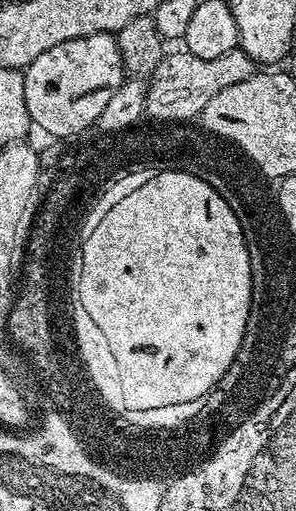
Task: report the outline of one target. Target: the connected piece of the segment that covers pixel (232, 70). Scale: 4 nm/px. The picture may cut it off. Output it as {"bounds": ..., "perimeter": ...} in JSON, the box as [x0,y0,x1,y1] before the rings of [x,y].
{"bounds":[146,48,256,118],"perimeter":[[[241,48],[224,56],[216,56],[216,60],[200,60],[200,56],[192,56],[185,52],[167,53],[164,56],[164,64],[154,78],[150,108],[146,112],[163,118],[185,117],[198,110],[210,95],[223,93],[224,88],[240,84],[240,80],[248,80],[255,73],[256,64]]]}

